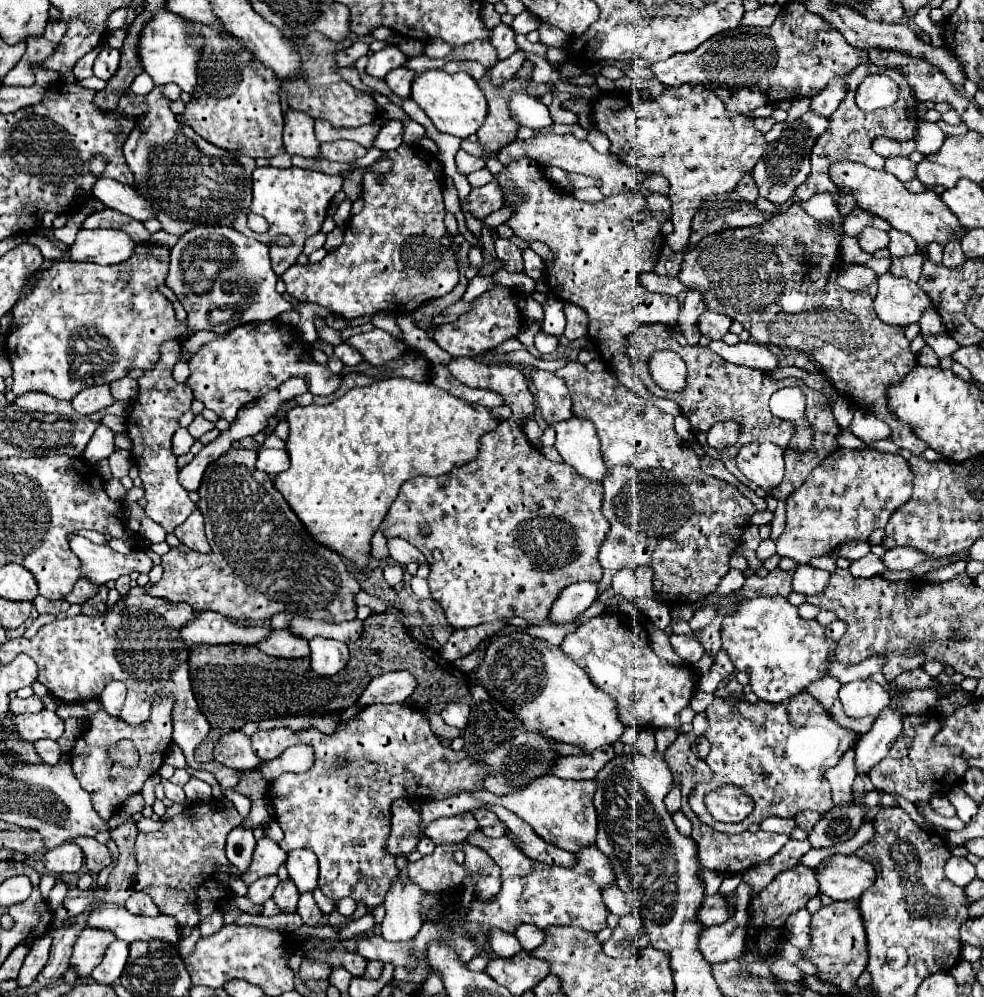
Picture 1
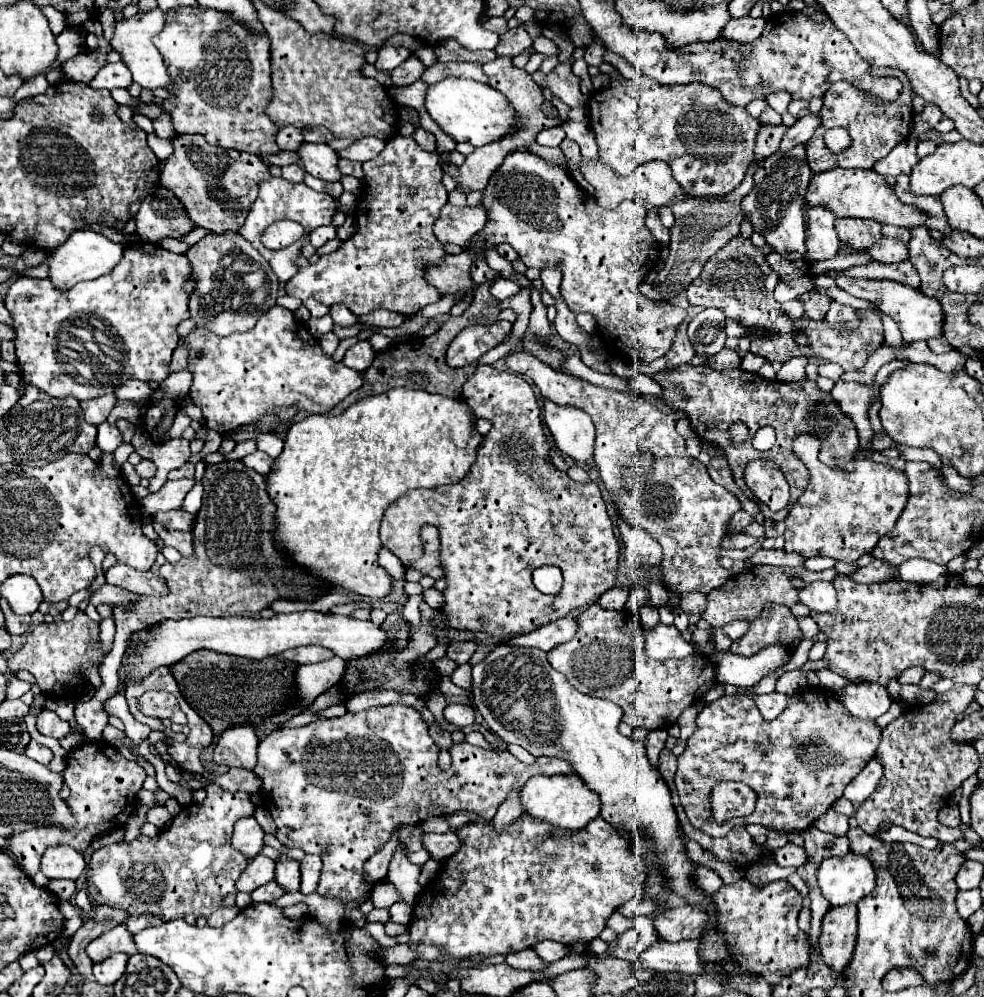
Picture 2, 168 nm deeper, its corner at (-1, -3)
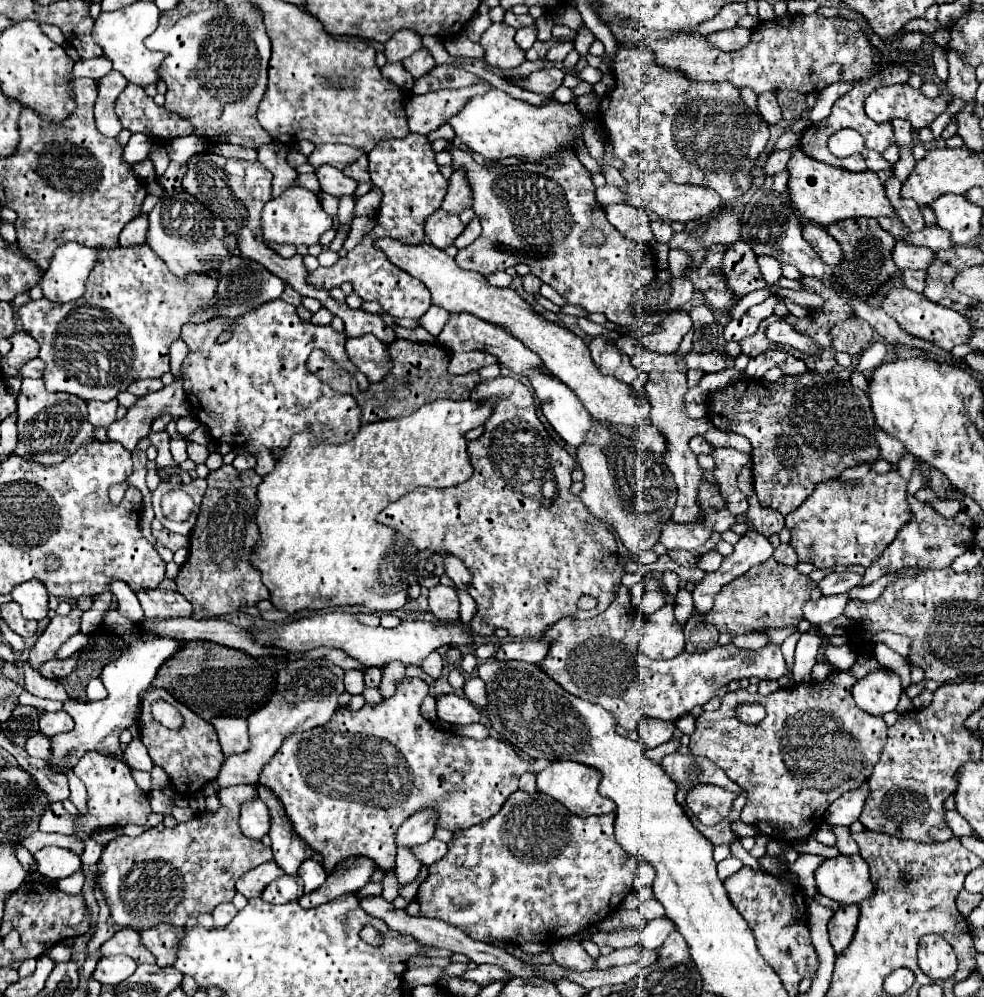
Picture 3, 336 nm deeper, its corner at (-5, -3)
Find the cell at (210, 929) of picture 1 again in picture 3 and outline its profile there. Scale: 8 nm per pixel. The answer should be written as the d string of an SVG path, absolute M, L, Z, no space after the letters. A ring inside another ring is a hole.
M219 904L213 910L213 918L215 918L215 928L225 928L237 914L237 908L233 904Z

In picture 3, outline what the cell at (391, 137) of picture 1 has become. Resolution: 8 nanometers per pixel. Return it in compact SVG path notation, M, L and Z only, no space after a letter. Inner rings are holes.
M321 144L313 150L313 154L309 156L309 162L315 168L319 168L321 164L333 164L339 170L345 170L349 164L353 164L363 154L365 152L361 148L353 148L345 144Z

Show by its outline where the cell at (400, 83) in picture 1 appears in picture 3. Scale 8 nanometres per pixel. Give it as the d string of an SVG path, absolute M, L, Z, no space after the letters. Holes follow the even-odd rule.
M421 48L421 50L417 50L413 56L405 58L405 60L403 60L403 66L405 66L405 70L417 80L417 78L421 78L423 74L427 74L427 72L435 66L435 60L433 60L433 56L427 52L427 48Z

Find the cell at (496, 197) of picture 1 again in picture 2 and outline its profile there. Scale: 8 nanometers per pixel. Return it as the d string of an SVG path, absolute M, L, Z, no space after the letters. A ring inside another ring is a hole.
M445 204L441 210L441 216L433 224L433 234L437 236L451 236L451 240L459 246L465 246L471 236L483 230L483 224L487 222L487 210L483 206L475 208L457 208L451 204Z

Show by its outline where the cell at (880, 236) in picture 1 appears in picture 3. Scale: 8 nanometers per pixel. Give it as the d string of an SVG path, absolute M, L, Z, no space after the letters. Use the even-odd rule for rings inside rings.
M899 240L893 248L893 262L899 270L927 270L929 262L935 258L935 252L923 246L915 246L911 242Z

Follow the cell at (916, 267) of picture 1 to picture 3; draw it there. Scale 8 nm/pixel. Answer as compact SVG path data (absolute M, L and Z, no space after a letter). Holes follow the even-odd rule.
M905 270L905 272L901 272L901 282L909 290L923 292L923 288L925 288L925 276L927 274L923 270Z

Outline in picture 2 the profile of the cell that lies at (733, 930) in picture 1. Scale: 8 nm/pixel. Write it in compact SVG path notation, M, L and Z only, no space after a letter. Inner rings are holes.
M659 940L635 960L633 974L639 976L643 970L653 970L653 972L679 970L679 972L697 976L705 972L701 958L697 954L697 946L699 946L699 940L679 942L679 944L667 944Z

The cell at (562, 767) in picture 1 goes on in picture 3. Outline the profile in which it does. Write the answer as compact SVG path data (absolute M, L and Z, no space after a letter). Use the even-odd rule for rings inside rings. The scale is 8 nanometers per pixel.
M403 678L397 684L397 692L381 704L365 704L357 712L339 710L325 726L291 734L285 738L277 754L263 766L259 784L273 790L281 800L293 832L323 856L323 868L327 874L331 874L343 860L357 856L367 856L377 866L383 866L383 870L393 870L397 854L395 830L409 816L419 810L433 810L439 828L453 832L469 828L501 810L509 794L517 790L521 774L537 774L549 766L549 760L537 760L533 764L523 760L511 744L495 738L473 740L437 730L419 712L427 690L429 686L421 678Z

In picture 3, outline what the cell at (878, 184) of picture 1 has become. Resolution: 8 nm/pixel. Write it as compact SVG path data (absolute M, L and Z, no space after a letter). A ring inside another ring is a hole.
M801 148L793 150L793 156L787 164L789 170L789 190L793 198L793 206L811 222L829 226L847 218L879 218L879 216L897 216L893 206L885 196L885 186L879 176L871 170L865 172L847 172L843 168L833 168L829 164L821 164Z

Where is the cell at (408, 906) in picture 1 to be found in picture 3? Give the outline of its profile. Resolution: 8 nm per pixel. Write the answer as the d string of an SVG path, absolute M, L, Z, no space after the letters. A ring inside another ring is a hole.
M421 810L421 812L413 814L409 820L405 820L397 828L395 844L411 850L413 846L429 842L433 838L433 832L435 832L435 822L437 822L437 818L431 810Z

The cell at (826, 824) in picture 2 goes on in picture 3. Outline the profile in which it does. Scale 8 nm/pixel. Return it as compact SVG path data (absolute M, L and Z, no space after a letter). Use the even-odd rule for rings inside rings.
M829 826L829 830L837 836L835 846L837 846L837 850L841 854L859 854L859 846L857 846L857 842L853 842L849 828L845 828L845 826Z

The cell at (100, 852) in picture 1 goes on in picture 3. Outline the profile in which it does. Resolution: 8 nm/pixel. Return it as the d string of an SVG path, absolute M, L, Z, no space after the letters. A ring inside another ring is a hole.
M227 786L221 788L217 794L221 806L211 812L203 812L193 816L189 822L177 824L175 828L149 828L143 834L129 838L119 836L117 840L109 842L101 854L101 860L97 864L97 884L105 896L105 902L109 904L111 918L117 926L145 930L153 928L161 922L173 924L183 928L189 918L199 916L203 912L213 912L217 904L231 902L235 896L235 882L245 872L257 868L263 862L273 860L271 848L263 846L261 842L253 842L243 836L239 830L239 808L241 804L257 798L255 786Z

